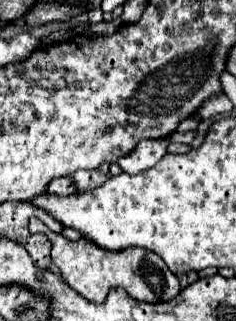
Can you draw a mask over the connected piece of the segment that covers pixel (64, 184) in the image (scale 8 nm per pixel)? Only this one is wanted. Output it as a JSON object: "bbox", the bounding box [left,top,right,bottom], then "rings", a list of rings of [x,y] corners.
{"bbox":[47,177,75,197],"rings":[[[59,177],[47,185],[49,195],[59,195],[59,197],[69,197],[75,193],[75,187],[71,185],[71,177]]]}

